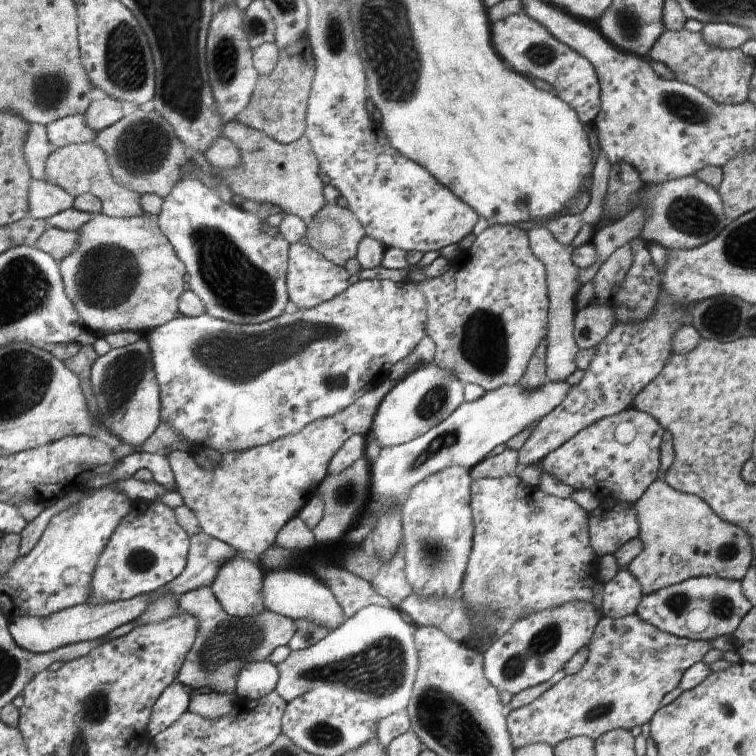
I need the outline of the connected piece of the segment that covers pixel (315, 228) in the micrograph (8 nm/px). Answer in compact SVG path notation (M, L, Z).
M330 203L322 212L307 222L308 246L323 254L336 266L345 266L358 252L360 241L366 236L366 228L346 207Z

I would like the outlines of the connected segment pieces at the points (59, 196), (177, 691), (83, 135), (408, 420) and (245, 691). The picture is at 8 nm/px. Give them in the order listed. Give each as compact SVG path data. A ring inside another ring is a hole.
M34 178L30 180L28 217L46 220L59 212L72 209L74 204L75 198L72 198L67 190L62 190L48 181L34 180Z
M172 682L164 689L151 713L148 725L150 739L162 730L166 730L168 726L172 726L186 710L189 710L190 695L189 689L180 682Z
M86 114L70 115L47 125L48 138L56 149L80 143L92 143L98 136L88 126Z
M435 362L422 365L402 381L398 380L395 388L383 399L366 440L376 441L379 448L403 445L446 421L462 402L464 386L460 384L454 372L444 370Z
M268 660L248 662L239 673L235 693L239 698L256 700L275 690L279 667Z

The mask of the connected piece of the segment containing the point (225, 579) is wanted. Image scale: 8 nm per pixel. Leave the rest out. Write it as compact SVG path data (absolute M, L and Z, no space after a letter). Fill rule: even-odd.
M236 556L236 558L232 558L230 562L223 566L219 576L215 578L214 584L209 587L210 590L215 591L216 598L223 603L223 609L227 610L228 614L248 618L267 609L262 591L264 573L260 570L260 566L254 564L251 559Z

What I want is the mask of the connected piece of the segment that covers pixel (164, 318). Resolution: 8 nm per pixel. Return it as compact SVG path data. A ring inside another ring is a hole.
M142 213L137 217L109 217L93 214L80 230L80 246L70 257L59 261L67 294L75 303L83 326L96 335L120 331L143 334L170 322L179 314L180 297L184 293L186 264L175 253L175 247L159 226L158 215Z

